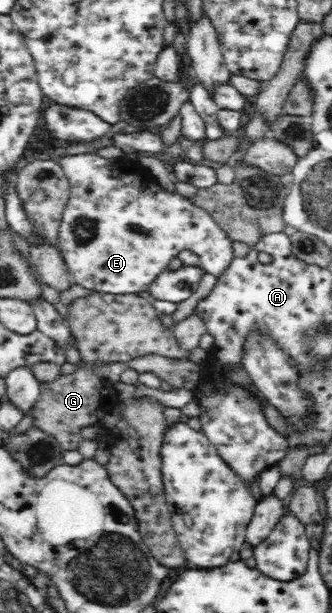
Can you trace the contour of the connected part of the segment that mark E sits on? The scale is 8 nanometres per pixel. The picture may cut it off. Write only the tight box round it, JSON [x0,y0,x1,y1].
[59,152,234,295]

